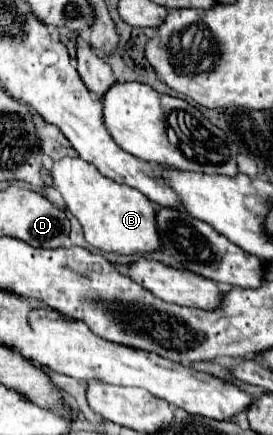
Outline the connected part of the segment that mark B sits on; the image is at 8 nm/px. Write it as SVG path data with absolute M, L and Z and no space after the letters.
M64 157L50 167L54 187L62 193L68 211L80 221L86 241L108 253L152 253L162 247L156 227L156 207L136 189L104 177L92 163L80 157Z

